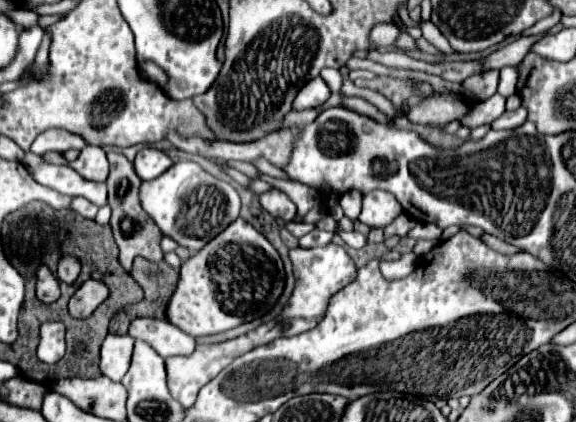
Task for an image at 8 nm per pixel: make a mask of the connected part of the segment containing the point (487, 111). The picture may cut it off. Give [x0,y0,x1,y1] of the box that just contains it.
[461,93,505,127]

